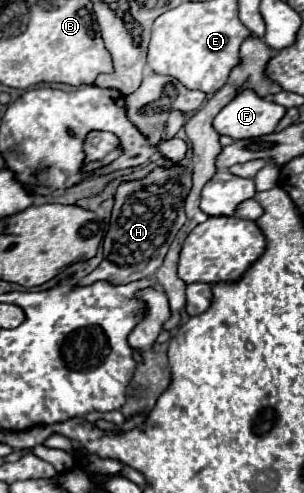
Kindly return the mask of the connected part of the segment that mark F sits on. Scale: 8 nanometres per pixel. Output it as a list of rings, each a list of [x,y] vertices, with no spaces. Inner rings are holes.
[[[243,90],[215,116],[213,126],[233,140],[259,138],[261,134],[273,134],[285,112],[287,108],[257,96],[255,90]]]

